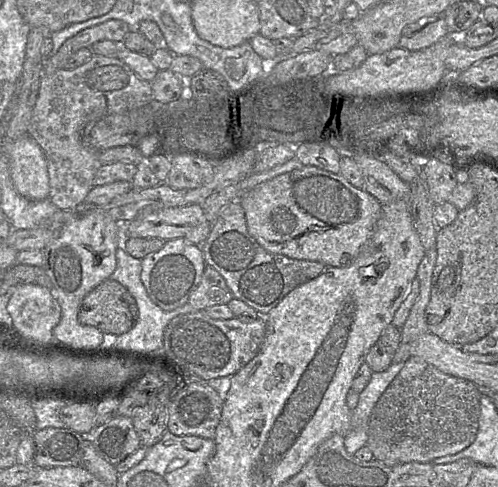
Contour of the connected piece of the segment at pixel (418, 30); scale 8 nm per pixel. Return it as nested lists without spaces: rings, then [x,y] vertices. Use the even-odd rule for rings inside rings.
[[[444,12],[407,25],[401,33],[399,47],[411,51],[425,49],[448,33]]]

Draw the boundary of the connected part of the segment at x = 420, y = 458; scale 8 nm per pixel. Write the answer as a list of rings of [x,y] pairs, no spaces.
[[[412,355],[404,362],[398,375],[392,380],[375,404],[368,422],[368,439],[366,446],[371,450],[374,459],[383,462],[387,466],[408,462],[429,463],[438,457],[456,454],[469,447],[476,438],[479,426],[481,396],[482,394],[479,388],[473,382],[445,374],[422,358]]]

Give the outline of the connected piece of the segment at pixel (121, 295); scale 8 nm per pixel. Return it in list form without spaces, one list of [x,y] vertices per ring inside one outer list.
[[[110,278],[83,298],[78,312],[82,325],[93,326],[103,334],[124,334],[137,319],[136,300],[122,284]]]

